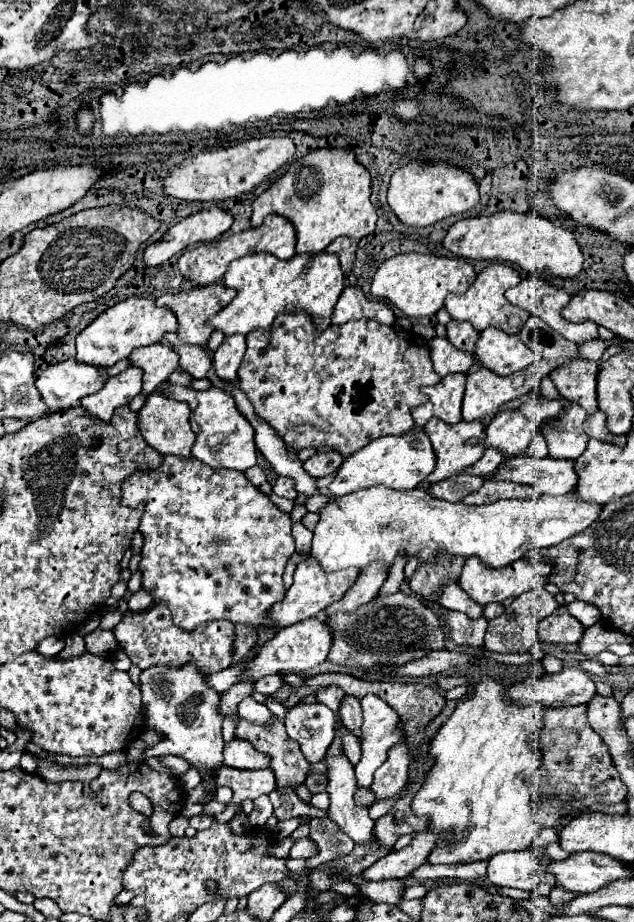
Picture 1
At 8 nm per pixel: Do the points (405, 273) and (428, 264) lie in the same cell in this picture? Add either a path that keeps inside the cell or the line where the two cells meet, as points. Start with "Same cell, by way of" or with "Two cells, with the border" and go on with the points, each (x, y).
Same cell, by way of (413, 266)

